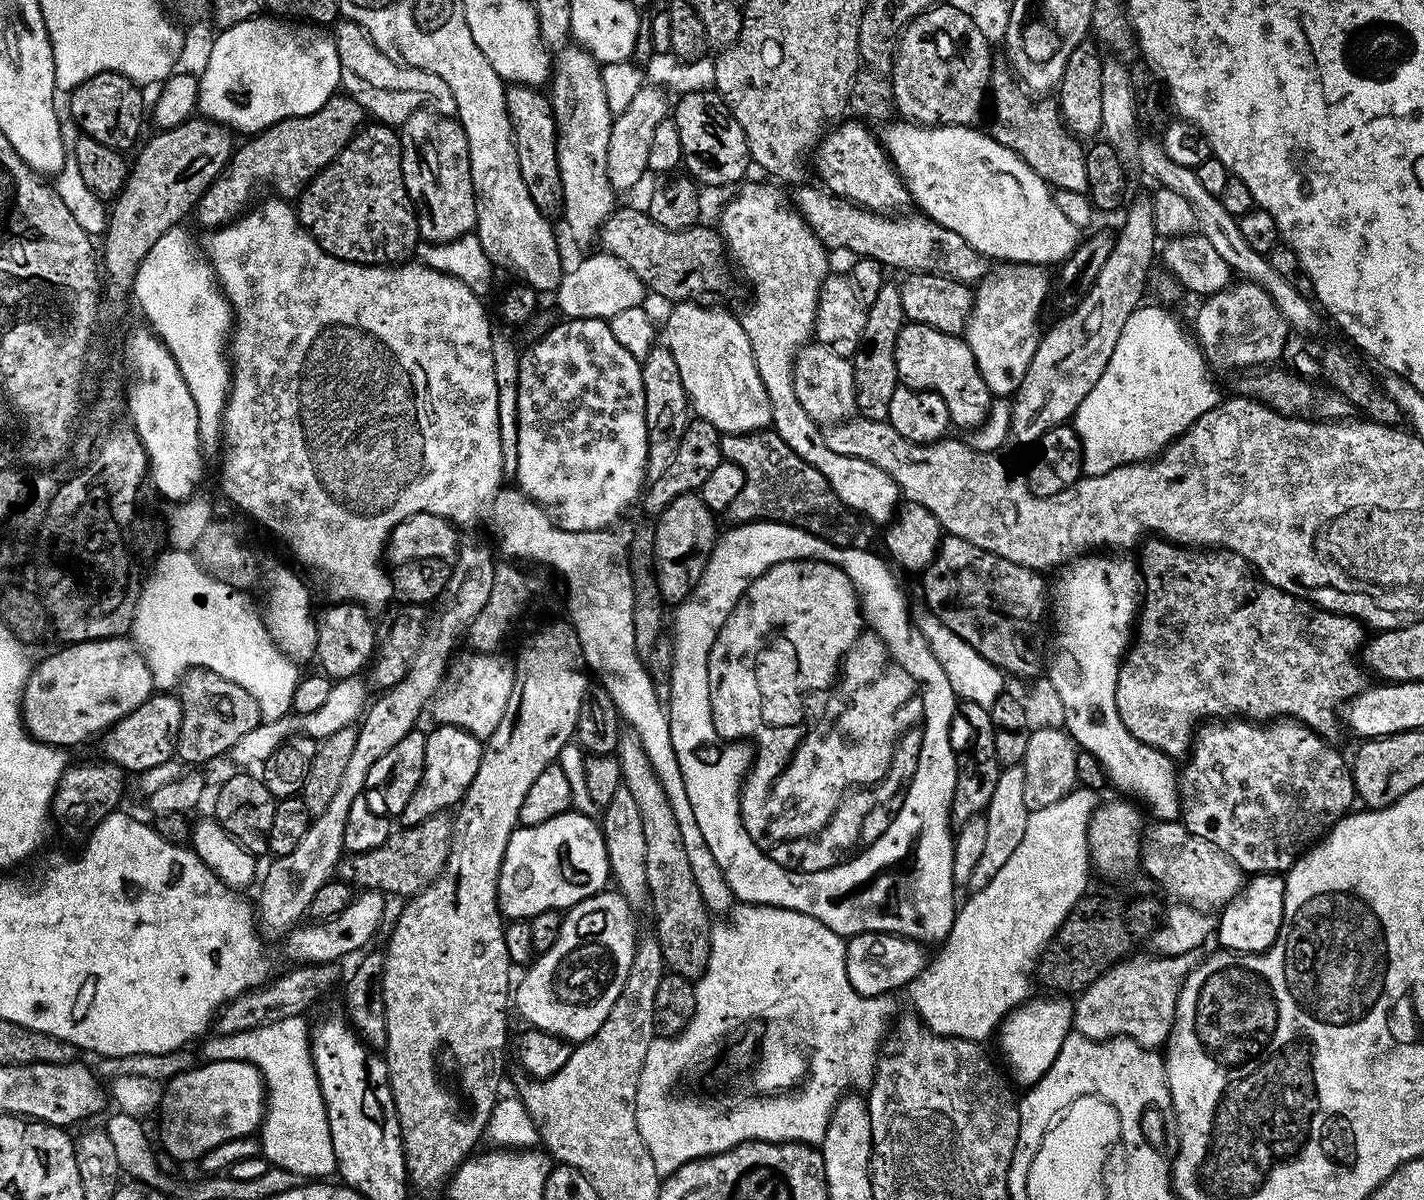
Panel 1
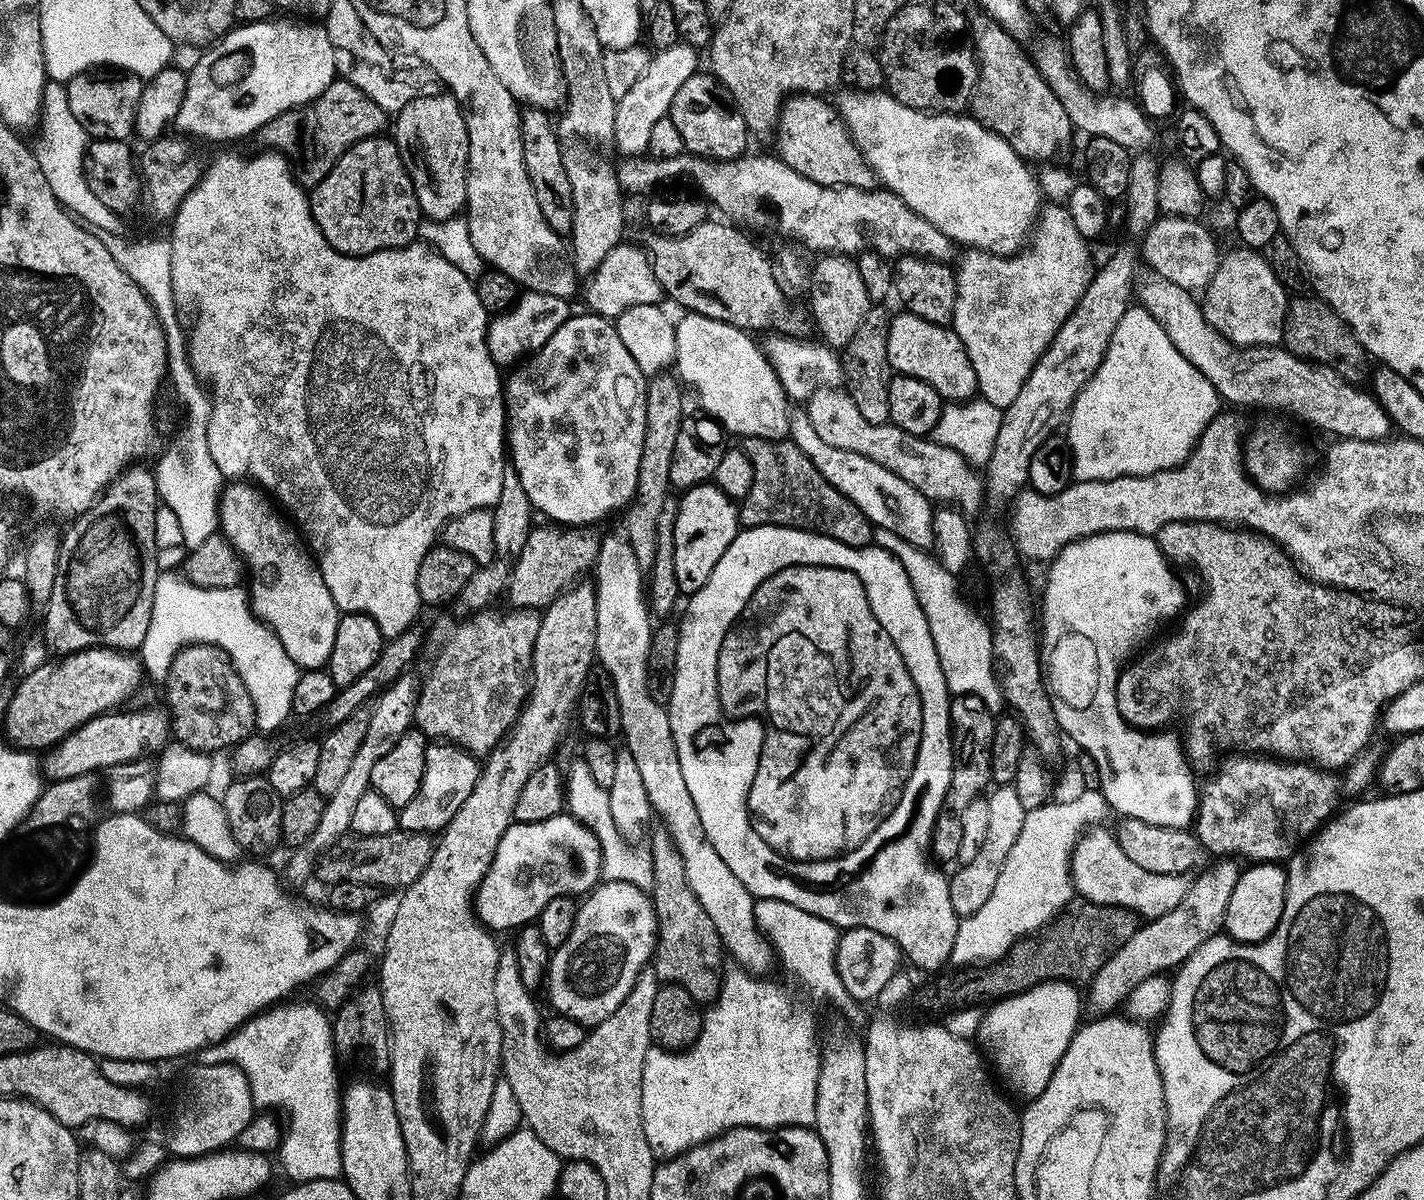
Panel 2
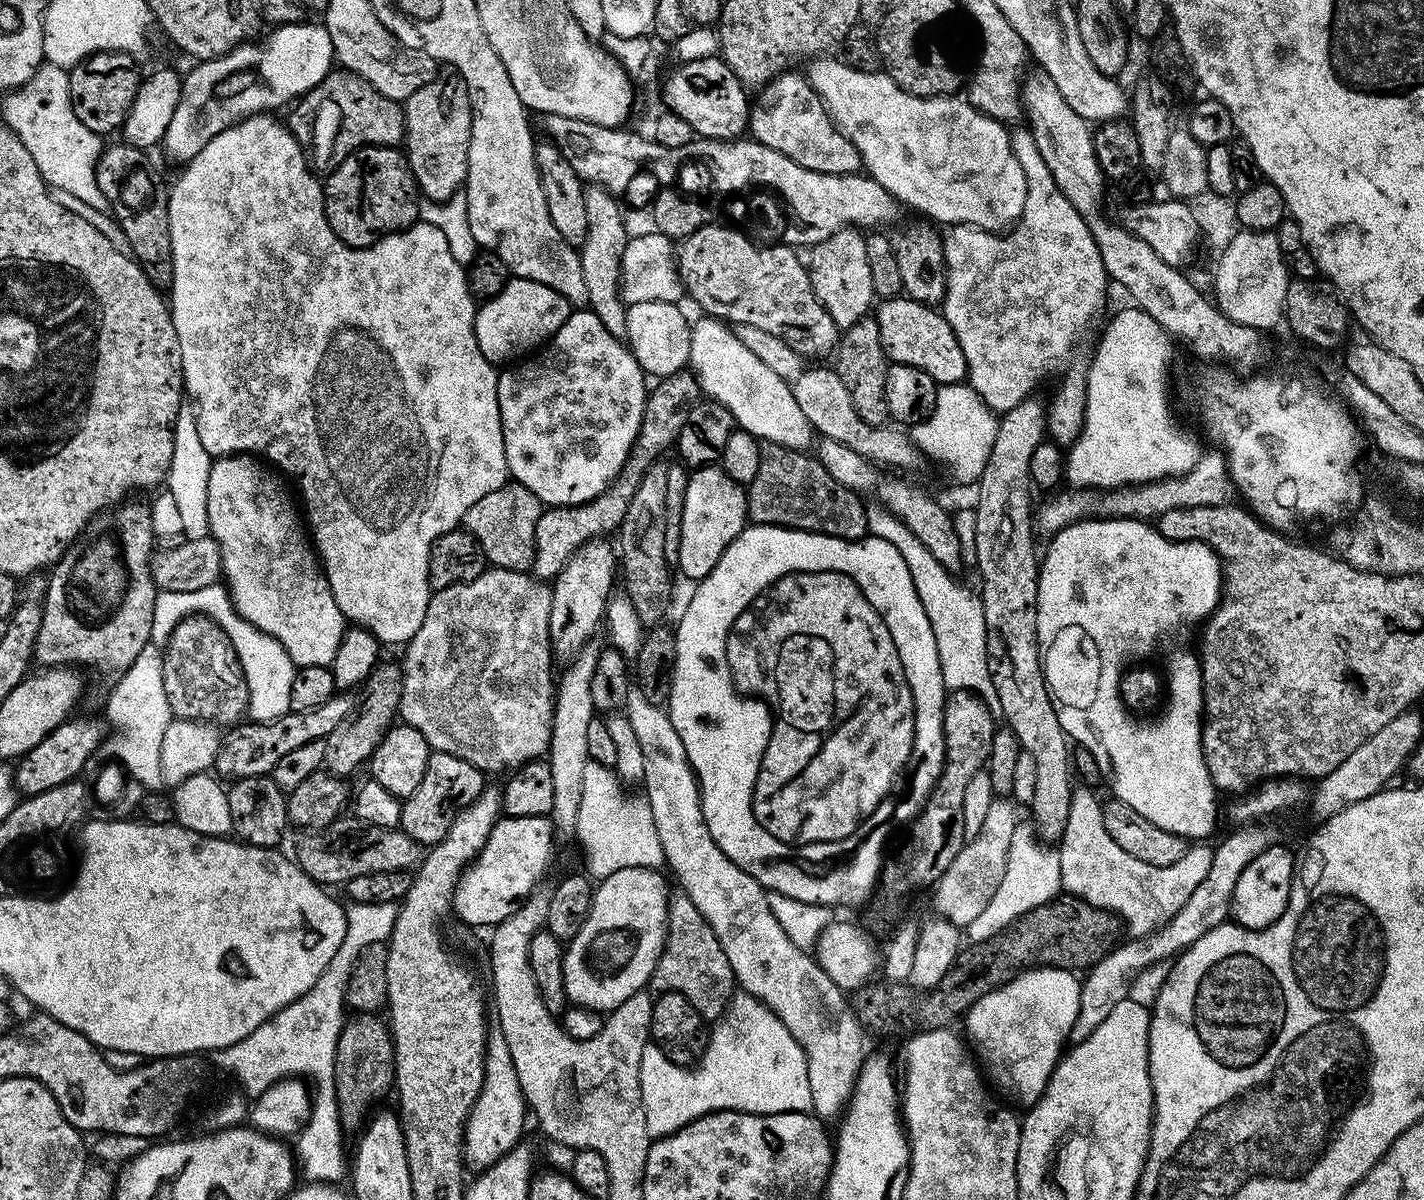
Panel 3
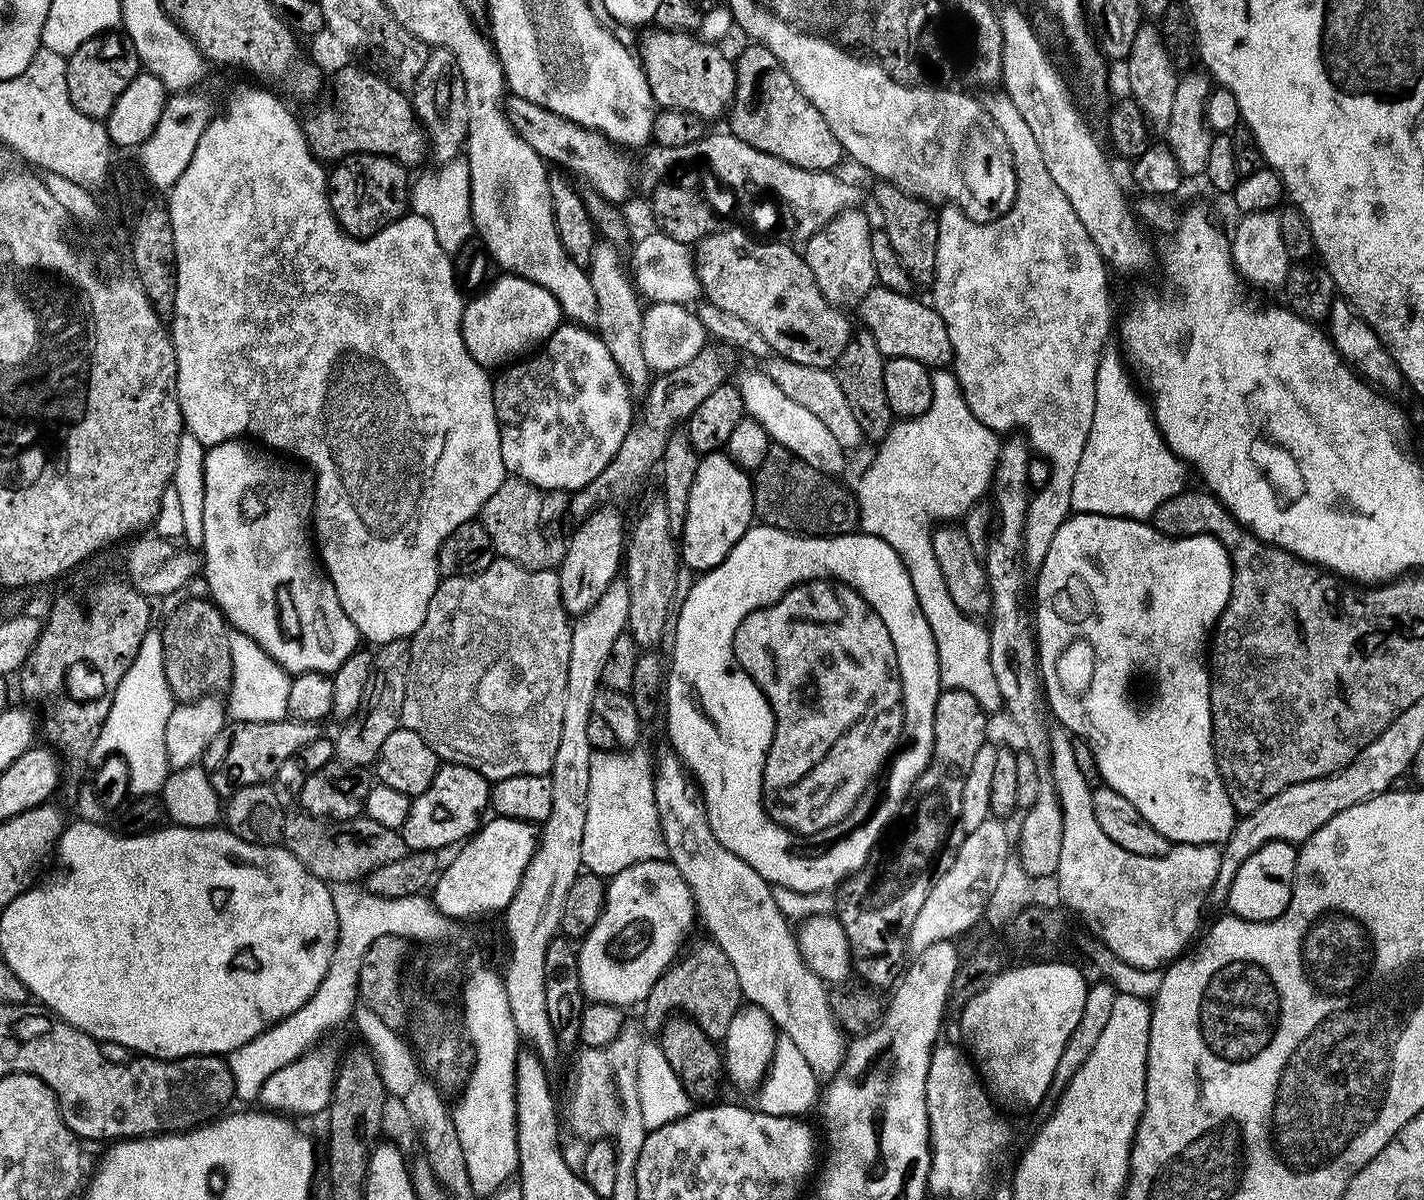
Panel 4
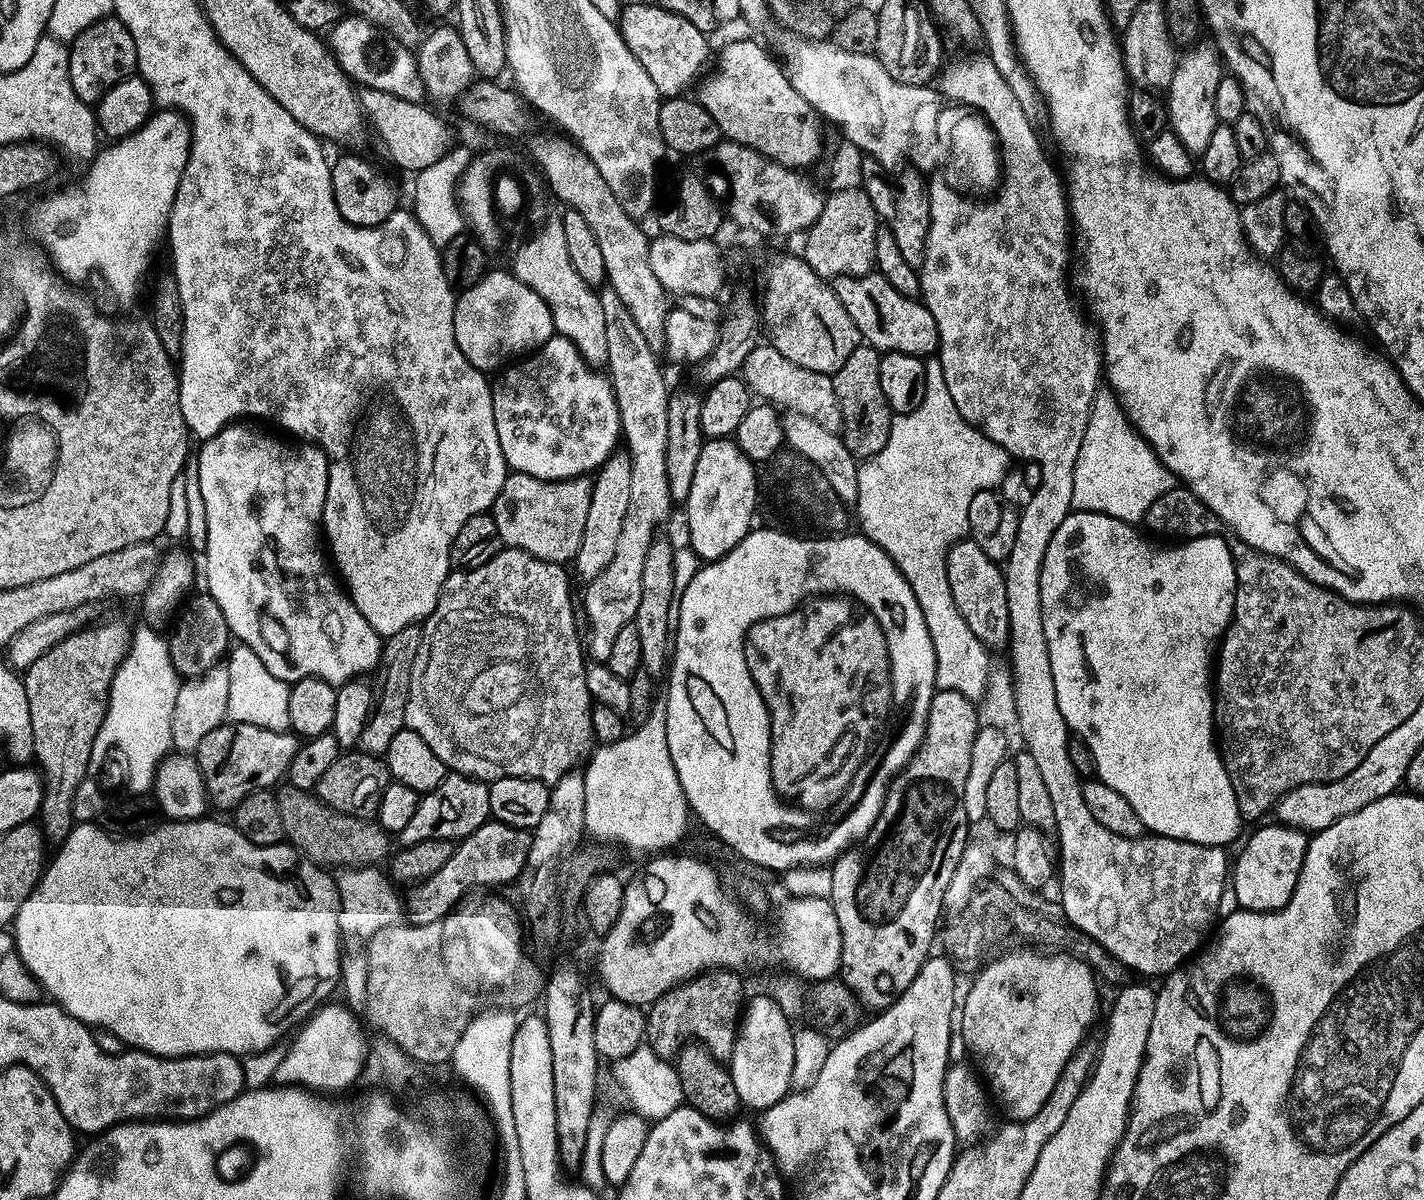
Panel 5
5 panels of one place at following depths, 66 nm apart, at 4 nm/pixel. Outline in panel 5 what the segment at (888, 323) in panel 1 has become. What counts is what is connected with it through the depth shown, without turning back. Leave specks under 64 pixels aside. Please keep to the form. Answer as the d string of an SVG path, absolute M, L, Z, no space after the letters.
M862 342L832 376L834 394L842 414L842 437L847 450L860 462L876 456L878 450L886 446L886 438L890 438L890 426L894 419L892 407L886 402L886 394L882 394L878 379L880 357L881 353L871 344Z

